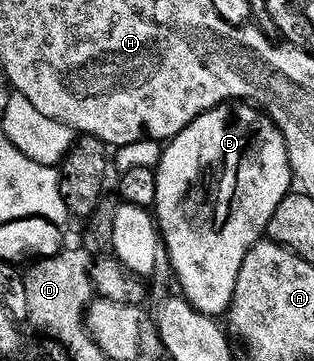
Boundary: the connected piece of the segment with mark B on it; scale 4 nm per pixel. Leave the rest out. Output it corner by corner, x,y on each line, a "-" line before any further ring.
225,103
216,105
213,109
207,109
204,113
199,113
192,122
182,131
175,133
172,138
163,146
160,153
160,162
154,165
158,174
158,192
156,194
156,204
154,206
154,220
158,226
158,236
162,242
163,252
168,253
168,261
172,264
172,273
176,276
176,281
180,284
179,292
184,300
193,305
198,312
209,315
220,315
227,310
228,304
234,295
234,283
238,279
238,271
242,267
242,259
246,259
246,251
254,242
261,240
262,234
267,230
270,223
270,215
274,215
274,207
282,203
282,199
290,192
294,185
292,168
288,152
284,146
284,136
278,131
267,113
263,113
255,105
247,103

